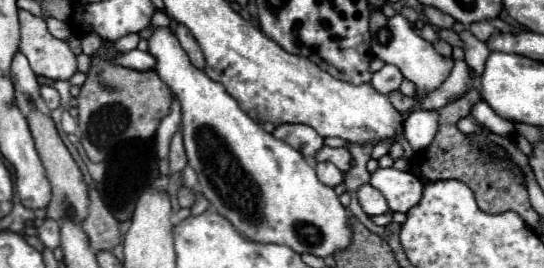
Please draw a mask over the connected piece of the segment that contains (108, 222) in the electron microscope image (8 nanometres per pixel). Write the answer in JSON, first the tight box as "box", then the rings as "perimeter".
{"box":[82,187,120,249],"perimeter":[[[96,187],[90,189],[90,215],[84,219],[82,229],[90,239],[90,247],[98,249],[114,249],[120,243],[118,221],[106,209],[100,193]]]}

